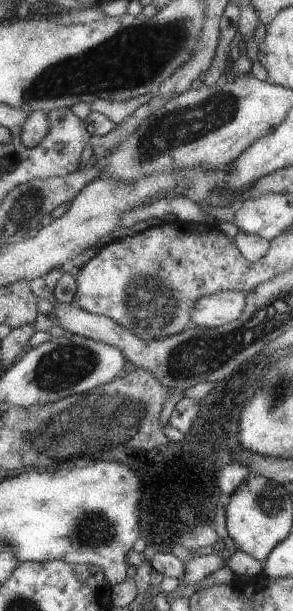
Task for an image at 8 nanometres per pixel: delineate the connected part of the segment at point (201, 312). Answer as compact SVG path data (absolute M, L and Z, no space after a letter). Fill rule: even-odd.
M217 291L211 296L202 296L195 303L190 326L215 328L230 323L242 314L246 298L241 291Z

